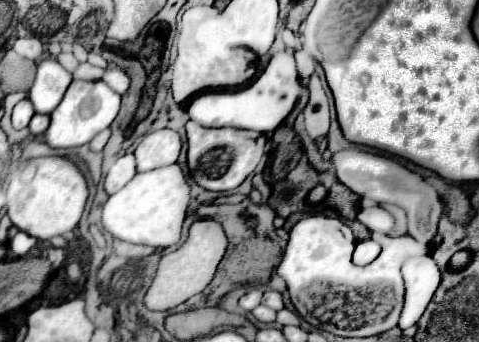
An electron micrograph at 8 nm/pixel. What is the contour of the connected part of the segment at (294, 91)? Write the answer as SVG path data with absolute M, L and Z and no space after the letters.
M277 52L265 72L249 86L237 88L237 90L213 90L213 92L201 92L197 94L189 106L187 114L193 122L205 126L205 128L245 128L255 132L273 132L293 110L297 98L299 98L301 82L297 74L295 60L291 60L285 52Z

